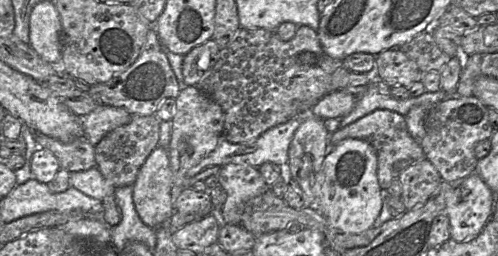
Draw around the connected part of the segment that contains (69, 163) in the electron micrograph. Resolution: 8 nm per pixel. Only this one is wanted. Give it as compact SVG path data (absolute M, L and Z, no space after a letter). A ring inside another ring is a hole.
M34 132L39 146L50 150L58 159L61 168L68 172L85 171L96 166L95 146L81 136L70 143Z

